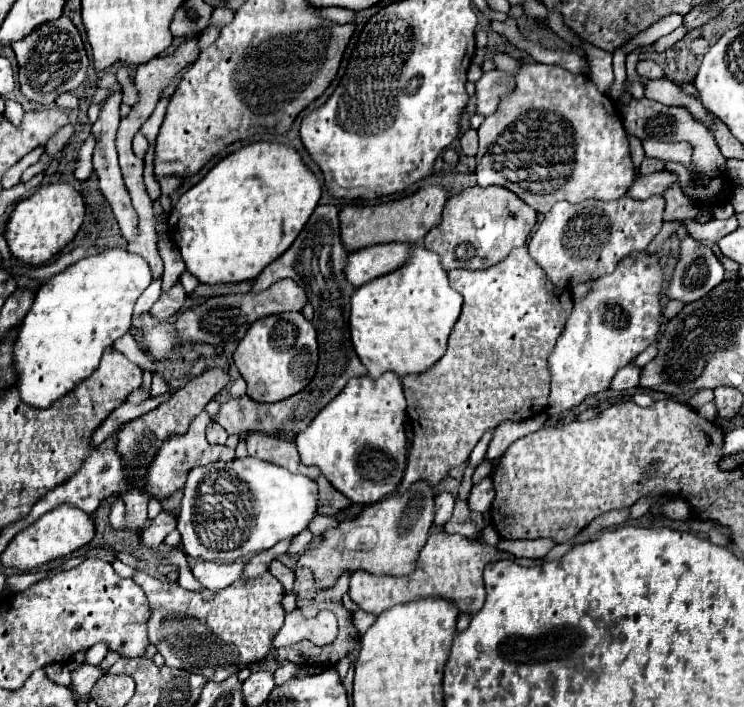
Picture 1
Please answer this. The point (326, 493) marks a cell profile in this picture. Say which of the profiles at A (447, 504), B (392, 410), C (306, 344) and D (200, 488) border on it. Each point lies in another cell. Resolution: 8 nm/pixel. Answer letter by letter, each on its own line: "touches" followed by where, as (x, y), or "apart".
A: apart
B: touches (335, 488)
C: apart
D: touches (317, 496)

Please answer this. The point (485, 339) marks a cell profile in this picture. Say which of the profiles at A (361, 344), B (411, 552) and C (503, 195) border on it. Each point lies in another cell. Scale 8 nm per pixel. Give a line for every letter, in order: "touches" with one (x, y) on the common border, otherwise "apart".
A: touches (451, 328)
B: touches (417, 481)
C: touches (487, 267)

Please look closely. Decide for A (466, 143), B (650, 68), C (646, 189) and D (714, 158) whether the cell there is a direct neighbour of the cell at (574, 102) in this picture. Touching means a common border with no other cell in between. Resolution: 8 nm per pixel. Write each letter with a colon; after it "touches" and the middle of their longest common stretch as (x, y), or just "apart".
A: touches (478, 142)
B: apart
C: touches (631, 184)
D: touches (622, 121)

